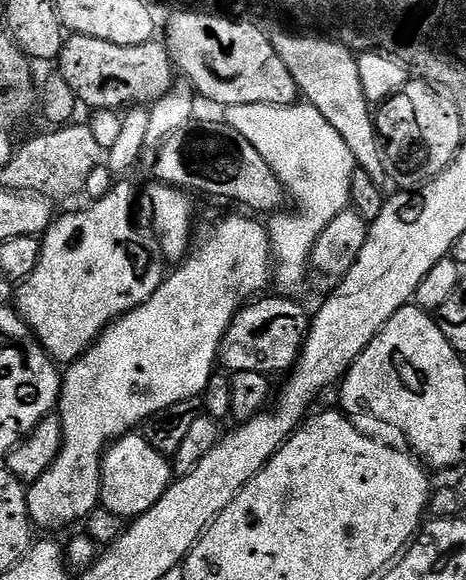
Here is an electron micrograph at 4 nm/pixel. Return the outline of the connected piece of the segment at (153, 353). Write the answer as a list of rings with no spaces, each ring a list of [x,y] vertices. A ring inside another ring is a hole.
[[[228,215],[217,223],[206,224],[204,232],[195,236],[186,258],[177,266],[181,267],[165,278],[154,297],[121,319],[115,319],[81,359],[67,364],[58,404],[62,429],[60,452],[50,469],[46,469],[37,483],[31,484],[26,491],[28,517],[37,528],[56,531],[79,519],[80,522],[87,520],[100,502],[100,460],[104,458],[106,448],[123,435],[135,432],[154,413],[203,396],[217,366],[220,342],[230,321],[246,301],[267,292],[264,290],[268,283],[270,287],[274,275],[268,228],[256,220],[259,218],[244,215]]]

